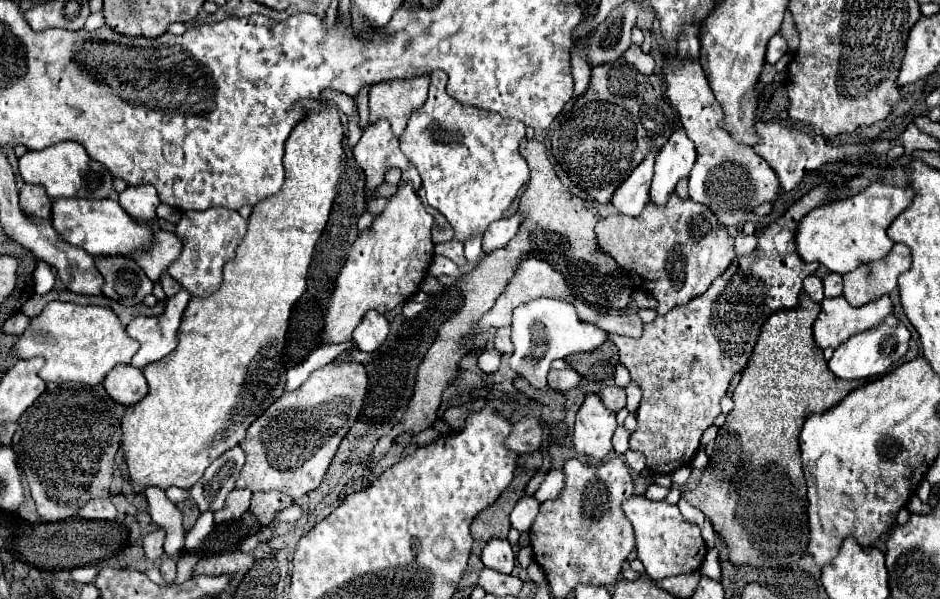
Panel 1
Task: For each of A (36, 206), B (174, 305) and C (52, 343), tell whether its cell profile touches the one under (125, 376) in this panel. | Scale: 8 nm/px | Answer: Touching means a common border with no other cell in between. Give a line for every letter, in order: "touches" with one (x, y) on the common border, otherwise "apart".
A: apart
B: touches (136, 367)
C: touches (112, 369)

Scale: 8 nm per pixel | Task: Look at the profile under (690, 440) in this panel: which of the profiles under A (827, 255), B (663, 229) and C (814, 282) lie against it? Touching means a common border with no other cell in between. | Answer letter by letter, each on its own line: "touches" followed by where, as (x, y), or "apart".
A: touches (810, 211)
B: touches (699, 294)
C: touches (804, 279)

